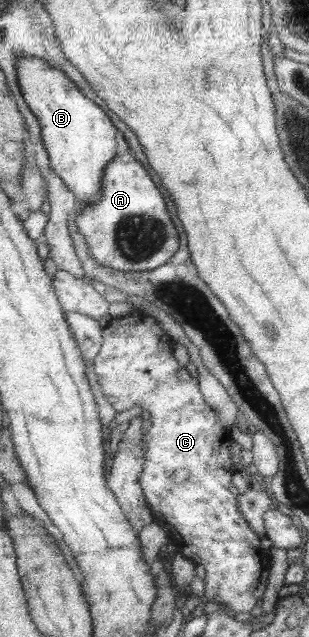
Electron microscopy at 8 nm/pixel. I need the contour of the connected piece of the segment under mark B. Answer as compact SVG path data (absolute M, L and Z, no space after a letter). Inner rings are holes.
M21 55L16 62L16 67L23 97L29 104L31 112L39 120L41 135L49 151L53 170L70 186L79 203L83 202L86 205L96 201L100 197L102 178L107 165L117 156L115 136L117 136L118 126L115 126L106 110L82 94L78 84L65 71L59 70L59 67L54 67L50 62L35 55Z

